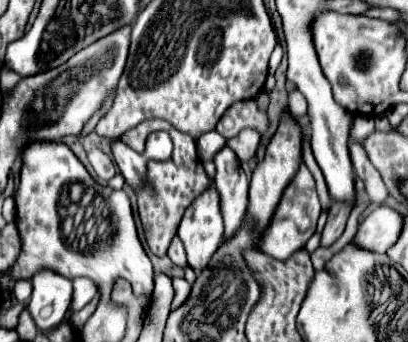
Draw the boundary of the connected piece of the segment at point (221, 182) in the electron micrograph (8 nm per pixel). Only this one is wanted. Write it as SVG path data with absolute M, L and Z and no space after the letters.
M221 148L215 158L215 186L221 194L221 212L225 220L225 236L235 234L241 226L243 212L247 206L247 188L249 180L241 170L241 162L231 148Z

